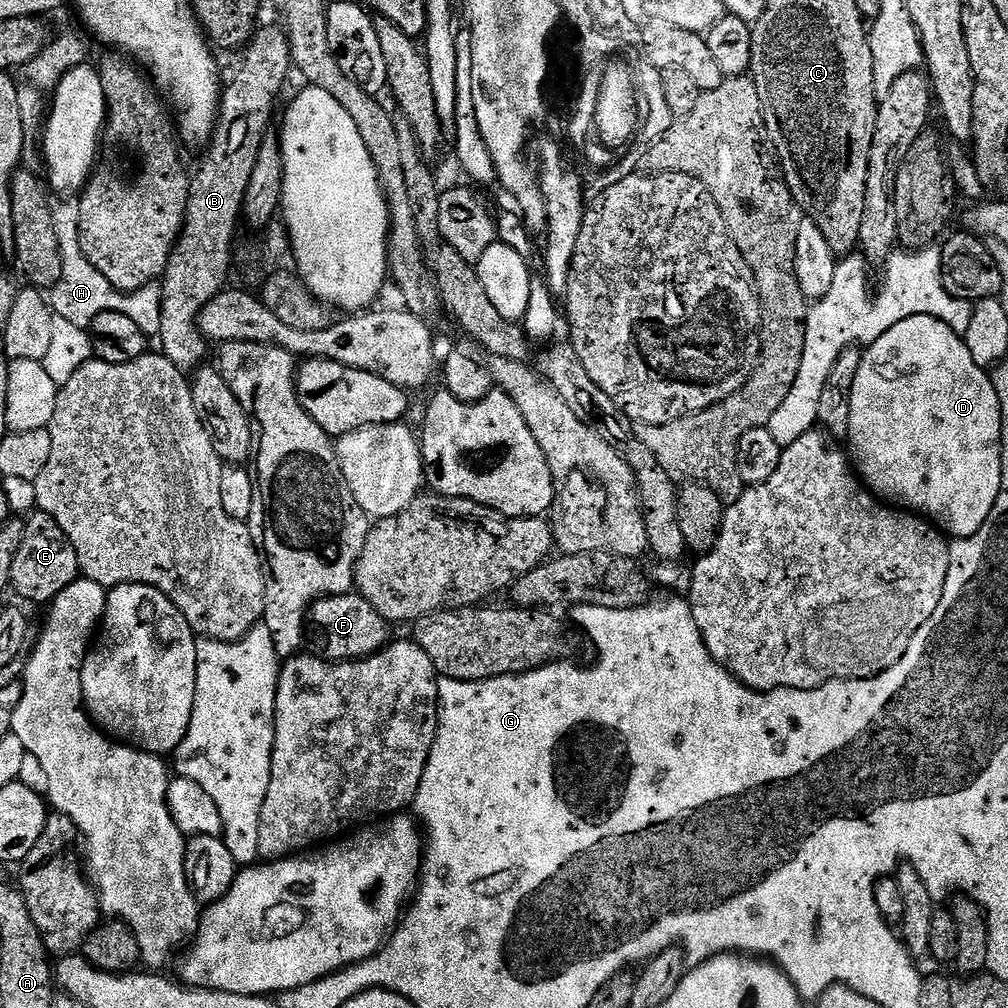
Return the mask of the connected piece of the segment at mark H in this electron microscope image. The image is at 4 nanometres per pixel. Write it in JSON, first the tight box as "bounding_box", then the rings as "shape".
{"bounding_box":[48,200,161,338],"shape":[[[72,200],[66,204],[57,203],[53,207],[55,234],[58,235],[59,249],[62,251],[62,277],[49,291],[48,301],[53,313],[82,329],[92,325],[92,319],[104,312],[126,314],[133,319],[142,332],[152,338],[161,330],[161,290],[160,284],[153,282],[136,292],[120,292],[98,270],[91,266],[82,254],[81,239],[78,238],[78,214],[80,206]]]}

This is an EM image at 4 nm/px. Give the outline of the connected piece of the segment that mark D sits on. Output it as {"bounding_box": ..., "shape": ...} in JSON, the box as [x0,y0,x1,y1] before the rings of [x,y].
{"bounding_box":[846,317,1002,538],"shape":[[[934,317],[906,318],[906,322],[890,326],[890,330],[886,330],[886,334],[882,334],[882,338],[873,344],[867,345],[863,353],[858,375],[854,378],[854,390],[850,390],[850,430],[846,444],[852,447],[850,460],[864,487],[889,506],[927,518],[949,537],[963,538],[978,534],[986,518],[990,518],[990,510],[994,510],[994,502],[998,502],[1002,486],[1002,406],[998,402],[991,375],[982,366],[978,366],[974,358],[970,358],[970,350],[964,344],[963,335],[955,333],[946,322]]]}

